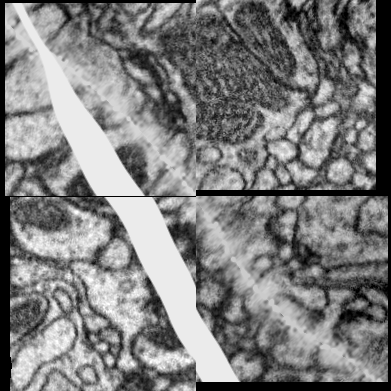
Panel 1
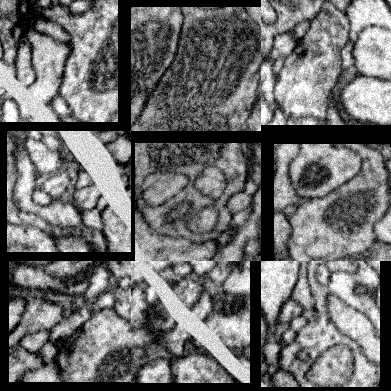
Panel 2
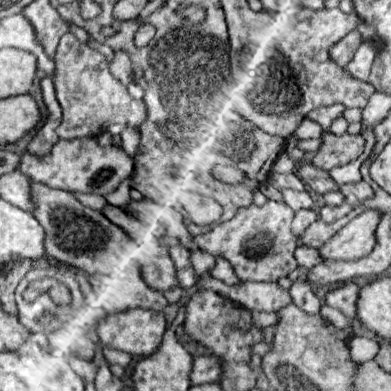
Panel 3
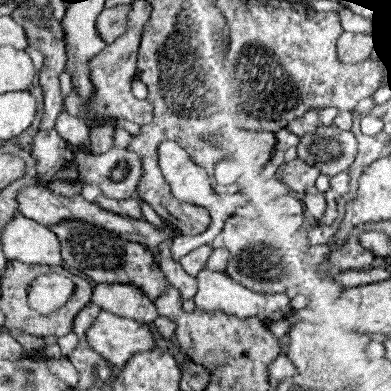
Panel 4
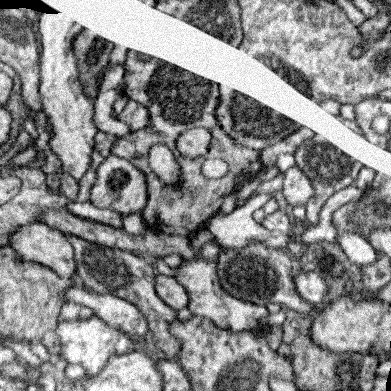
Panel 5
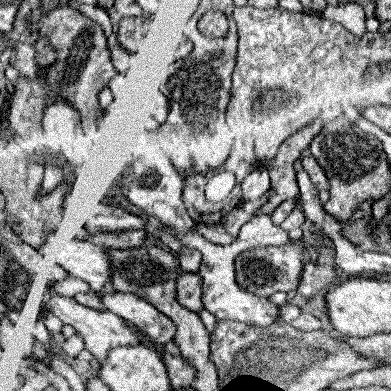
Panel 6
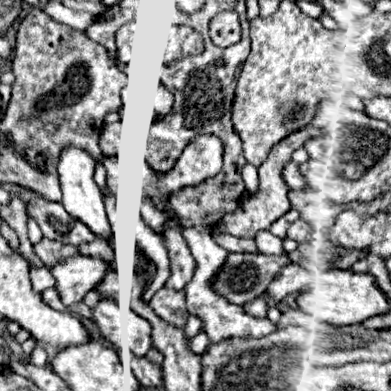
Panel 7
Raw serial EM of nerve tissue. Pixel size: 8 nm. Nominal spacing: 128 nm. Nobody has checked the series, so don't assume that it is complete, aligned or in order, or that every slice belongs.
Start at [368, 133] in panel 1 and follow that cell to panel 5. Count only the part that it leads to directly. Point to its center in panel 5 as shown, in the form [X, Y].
[330, 162]

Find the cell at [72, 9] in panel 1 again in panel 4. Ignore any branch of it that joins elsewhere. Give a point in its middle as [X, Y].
[45, 33]

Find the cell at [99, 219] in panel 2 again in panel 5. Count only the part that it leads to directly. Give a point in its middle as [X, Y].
[234, 231]

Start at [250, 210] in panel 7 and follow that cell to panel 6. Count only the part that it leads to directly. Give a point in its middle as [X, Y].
[284, 187]

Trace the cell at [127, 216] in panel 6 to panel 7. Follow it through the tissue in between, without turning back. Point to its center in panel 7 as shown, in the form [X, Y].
[55, 223]

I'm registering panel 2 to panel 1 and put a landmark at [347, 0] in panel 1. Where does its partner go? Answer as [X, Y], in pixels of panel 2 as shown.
[23, 1]

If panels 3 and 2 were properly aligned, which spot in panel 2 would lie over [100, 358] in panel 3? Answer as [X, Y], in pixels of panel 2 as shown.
[289, 353]

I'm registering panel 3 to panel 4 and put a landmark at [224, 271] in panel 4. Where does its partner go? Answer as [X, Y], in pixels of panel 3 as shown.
[224, 260]

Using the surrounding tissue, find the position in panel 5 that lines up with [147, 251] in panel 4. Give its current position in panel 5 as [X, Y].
[136, 260]

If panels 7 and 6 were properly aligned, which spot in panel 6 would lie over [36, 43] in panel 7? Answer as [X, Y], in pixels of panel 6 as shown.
[33, 33]

